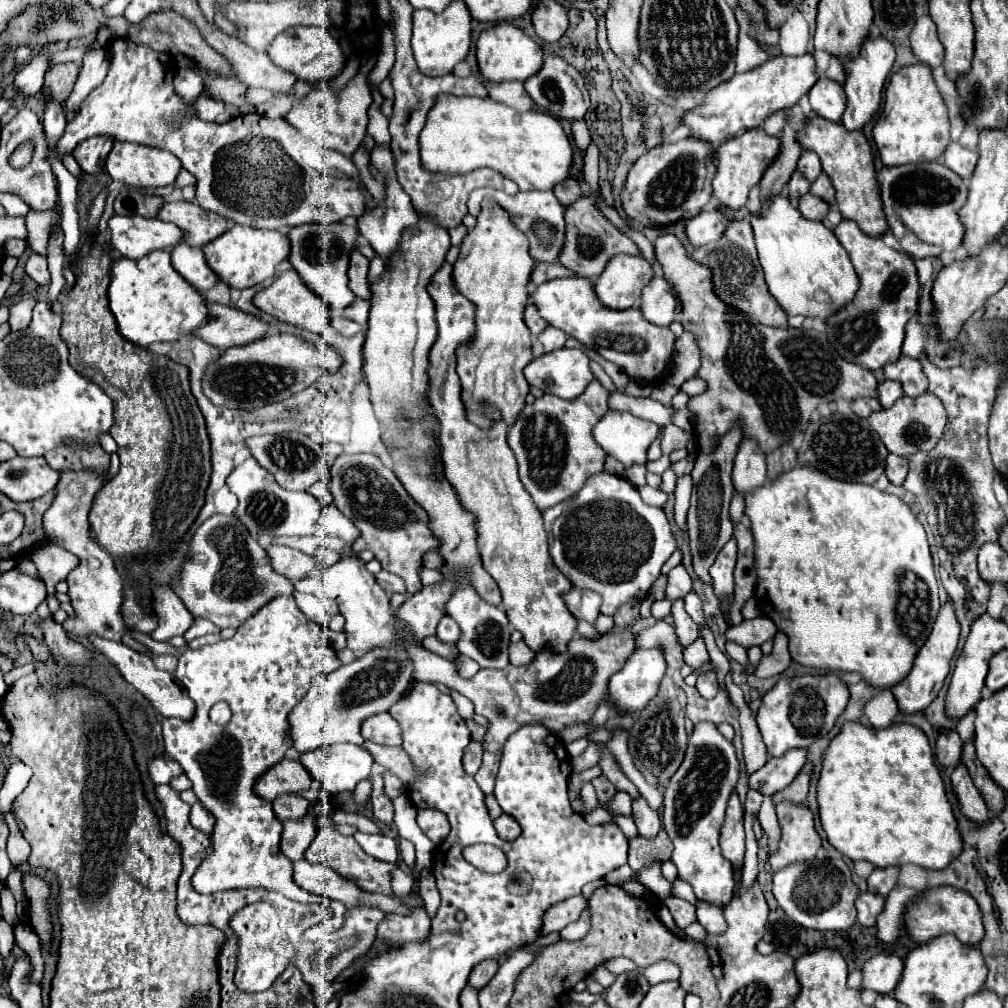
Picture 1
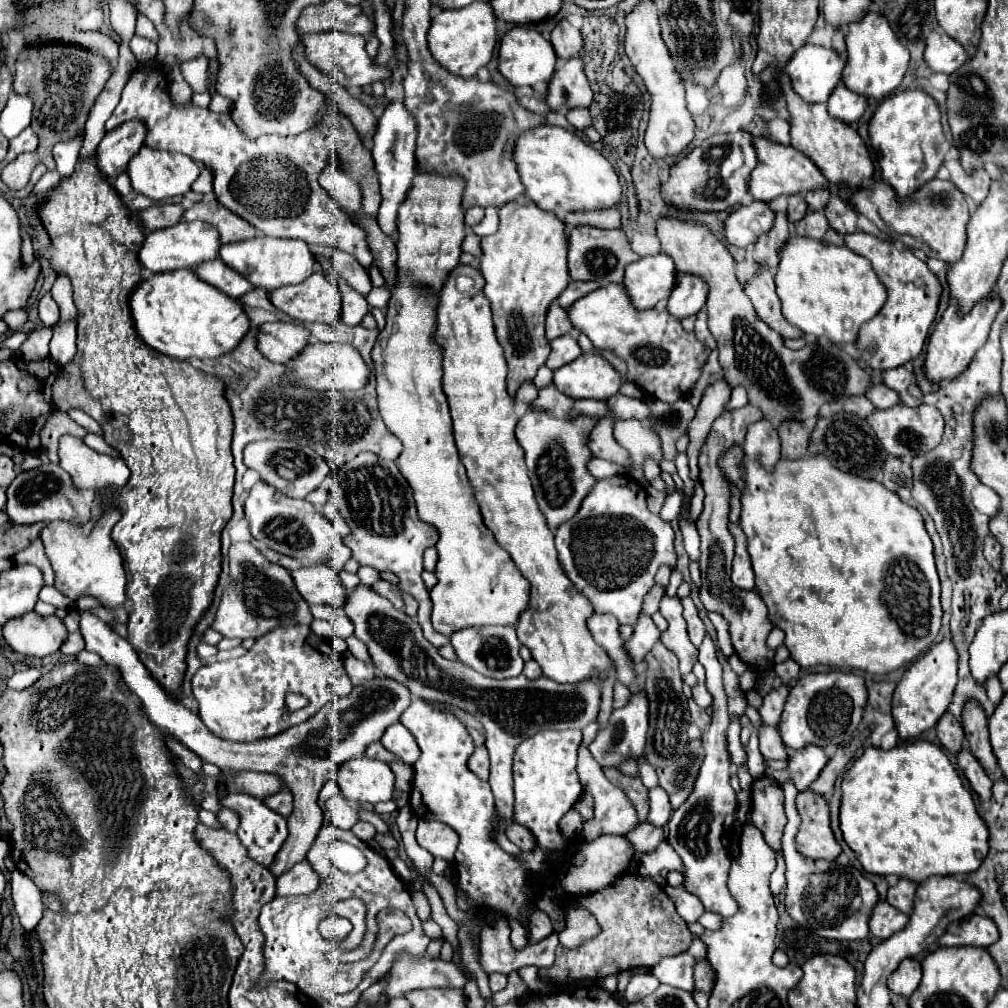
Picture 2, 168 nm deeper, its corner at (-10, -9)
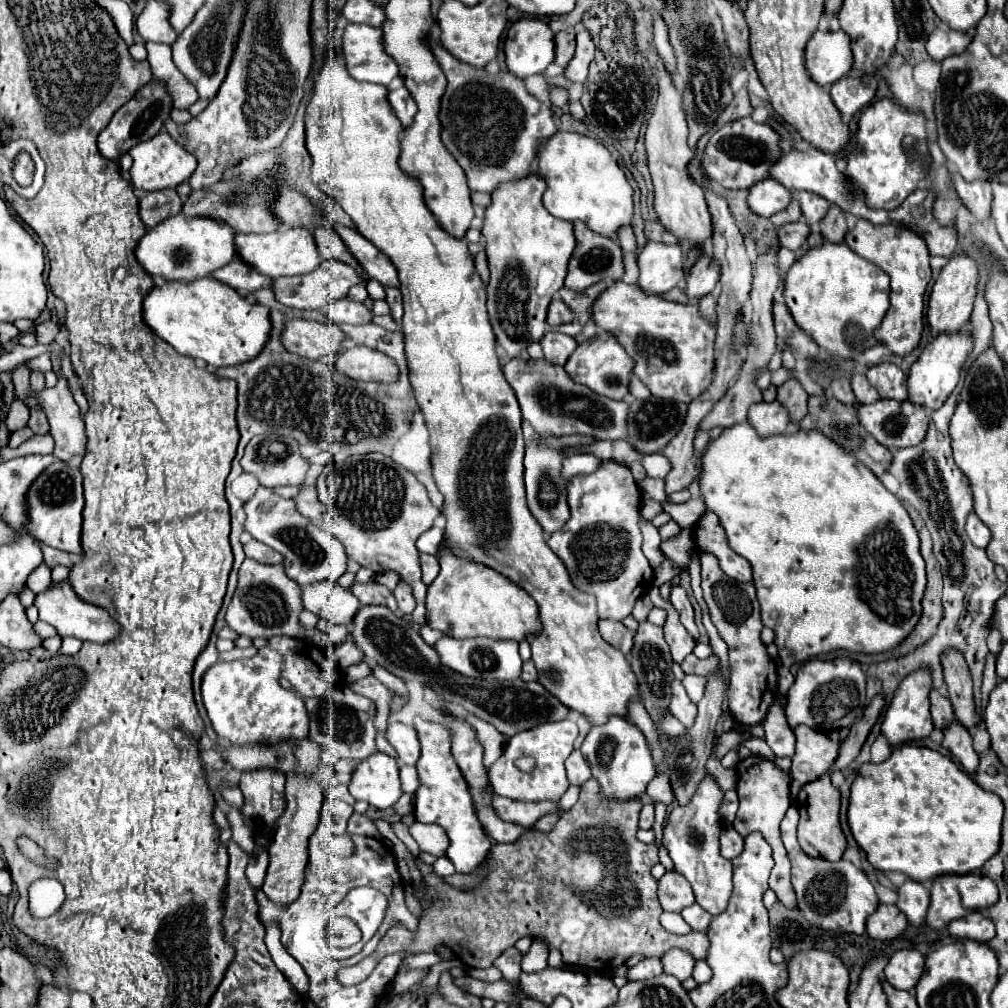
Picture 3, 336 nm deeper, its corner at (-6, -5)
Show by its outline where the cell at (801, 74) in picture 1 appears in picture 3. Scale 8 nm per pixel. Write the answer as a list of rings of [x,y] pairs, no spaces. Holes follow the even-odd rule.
[[[817,31],[805,47],[805,69],[821,87],[829,87],[845,77],[851,61],[849,37],[841,31]]]

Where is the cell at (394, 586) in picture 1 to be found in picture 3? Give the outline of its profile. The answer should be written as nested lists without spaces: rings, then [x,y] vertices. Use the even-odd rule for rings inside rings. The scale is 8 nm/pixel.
[[[375,581],[353,583],[351,593],[361,601],[361,605],[387,605],[389,609],[397,611],[397,603],[395,603],[393,593],[381,583],[375,583]]]

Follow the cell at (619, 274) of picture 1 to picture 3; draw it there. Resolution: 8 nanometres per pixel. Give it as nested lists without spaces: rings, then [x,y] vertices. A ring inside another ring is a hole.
[[[647,243],[643,251],[637,255],[637,267],[639,267],[639,281],[637,285],[645,293],[663,295],[669,289],[677,287],[683,281],[683,249],[663,243]]]

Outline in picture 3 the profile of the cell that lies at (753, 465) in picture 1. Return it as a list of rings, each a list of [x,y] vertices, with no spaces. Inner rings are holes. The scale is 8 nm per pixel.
[[[761,401],[749,407],[749,423],[753,429],[757,429],[759,437],[771,437],[789,429],[789,415],[781,407],[781,403]]]

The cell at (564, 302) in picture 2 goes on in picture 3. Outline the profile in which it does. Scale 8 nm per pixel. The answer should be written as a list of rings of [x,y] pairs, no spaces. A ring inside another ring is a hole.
[[[599,281],[597,285],[591,285],[591,287],[587,287],[585,291],[573,291],[573,289],[563,287],[563,289],[559,289],[559,295],[561,295],[561,299],[569,305],[569,309],[577,315],[579,323],[583,325],[583,323],[589,321],[589,309],[591,309],[595,297],[597,297],[605,287],[607,287],[605,281]]]

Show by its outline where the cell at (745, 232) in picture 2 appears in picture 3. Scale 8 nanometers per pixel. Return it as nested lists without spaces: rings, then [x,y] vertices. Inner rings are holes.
[[[763,179],[749,189],[749,209],[759,217],[771,217],[773,213],[785,209],[791,201],[793,191],[781,187],[775,179]]]

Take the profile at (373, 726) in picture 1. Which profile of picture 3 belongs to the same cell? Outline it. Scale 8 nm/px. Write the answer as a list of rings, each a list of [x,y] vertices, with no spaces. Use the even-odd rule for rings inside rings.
[[[399,721],[389,723],[385,737],[395,747],[397,757],[399,757],[401,763],[407,763],[407,765],[415,765],[417,763],[417,757],[419,757],[419,749],[421,747],[419,747],[417,733],[415,733],[413,727],[403,725]]]

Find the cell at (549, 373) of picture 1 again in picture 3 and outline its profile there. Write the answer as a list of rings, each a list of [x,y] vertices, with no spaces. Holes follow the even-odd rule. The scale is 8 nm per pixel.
[[[599,333],[597,339],[581,343],[573,355],[565,363],[567,375],[581,385],[587,385],[599,395],[605,395],[609,399],[623,399],[629,393],[629,379],[633,375],[633,359],[621,349],[617,339],[609,333]]]

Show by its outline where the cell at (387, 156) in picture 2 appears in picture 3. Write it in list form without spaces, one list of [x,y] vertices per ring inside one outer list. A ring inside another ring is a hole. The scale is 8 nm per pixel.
[[[401,87],[397,91],[391,91],[389,93],[389,103],[393,107],[395,117],[401,121],[401,133],[403,133],[413,123],[413,119],[417,115],[417,105],[415,105],[411,93],[405,87]]]

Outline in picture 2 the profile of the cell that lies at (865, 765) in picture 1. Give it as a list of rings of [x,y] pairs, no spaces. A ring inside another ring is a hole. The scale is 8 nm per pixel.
[[[929,741],[899,743],[891,751],[867,749],[845,773],[841,789],[841,831],[867,873],[897,875],[921,883],[931,875],[973,873],[989,853],[989,827],[977,813],[973,795],[965,789],[947,755]]]

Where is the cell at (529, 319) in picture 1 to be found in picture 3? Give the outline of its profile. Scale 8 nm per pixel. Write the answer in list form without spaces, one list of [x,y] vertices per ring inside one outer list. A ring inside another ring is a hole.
[[[561,299],[551,301],[551,305],[549,305],[549,313],[547,313],[547,323],[555,327],[555,325],[571,323],[571,321],[573,321],[573,315],[571,315],[569,307],[567,307]]]

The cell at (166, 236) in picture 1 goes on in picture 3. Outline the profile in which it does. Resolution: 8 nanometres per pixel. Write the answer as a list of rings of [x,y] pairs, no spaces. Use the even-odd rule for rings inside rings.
[[[179,213],[161,221],[161,225],[149,229],[137,243],[135,257],[143,265],[143,269],[149,271],[149,275],[161,277],[165,281],[193,281],[197,277],[213,273],[221,265],[227,265],[235,257],[233,237],[235,231],[223,221],[185,217],[183,213]]]

